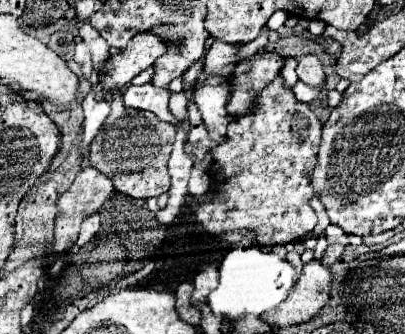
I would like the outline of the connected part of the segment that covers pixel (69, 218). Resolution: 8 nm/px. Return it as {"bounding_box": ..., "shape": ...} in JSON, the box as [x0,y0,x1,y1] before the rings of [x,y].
{"bounding_box":[53,167,113,253],"shape":[[[85,167],[75,177],[73,185],[57,201],[61,215],[55,223],[55,241],[53,241],[55,253],[69,249],[77,241],[83,217],[99,211],[99,207],[111,197],[111,193],[113,183],[95,167]]]}

